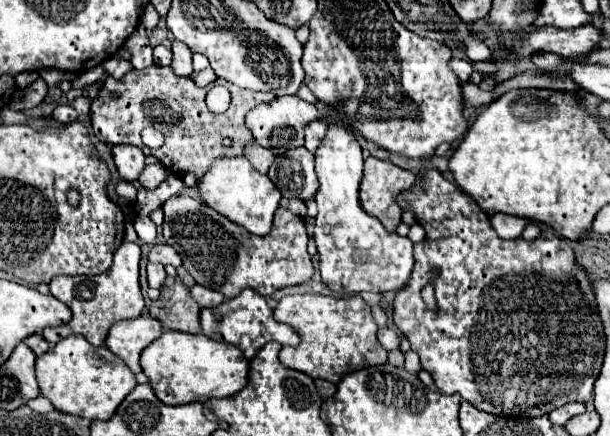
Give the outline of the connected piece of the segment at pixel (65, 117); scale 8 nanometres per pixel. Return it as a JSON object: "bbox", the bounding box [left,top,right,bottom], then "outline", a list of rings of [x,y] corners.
{"bbox":[51,103,77,123],"outline":[[[65,103],[65,105],[57,105],[51,117],[59,123],[71,123],[71,121],[77,119],[77,111],[69,103]]]}

